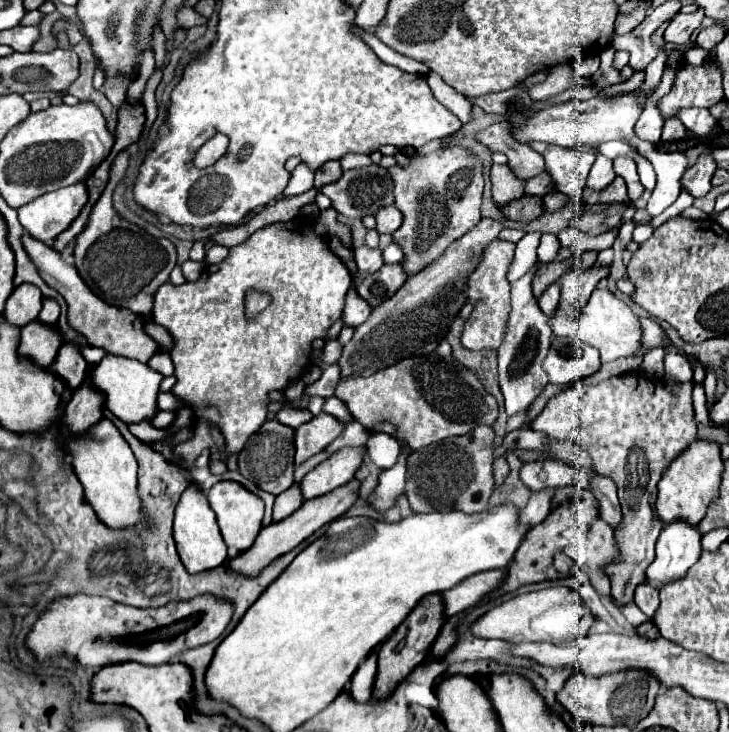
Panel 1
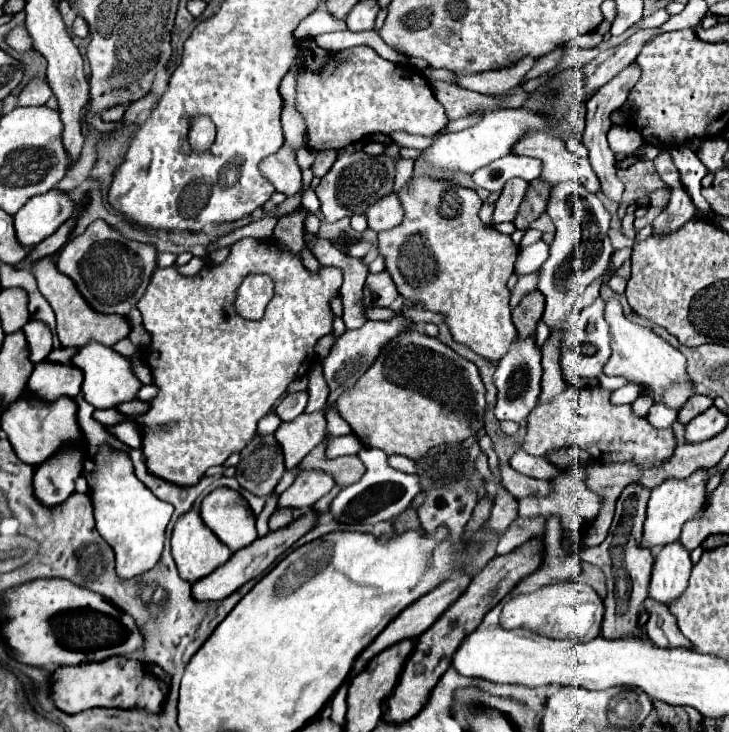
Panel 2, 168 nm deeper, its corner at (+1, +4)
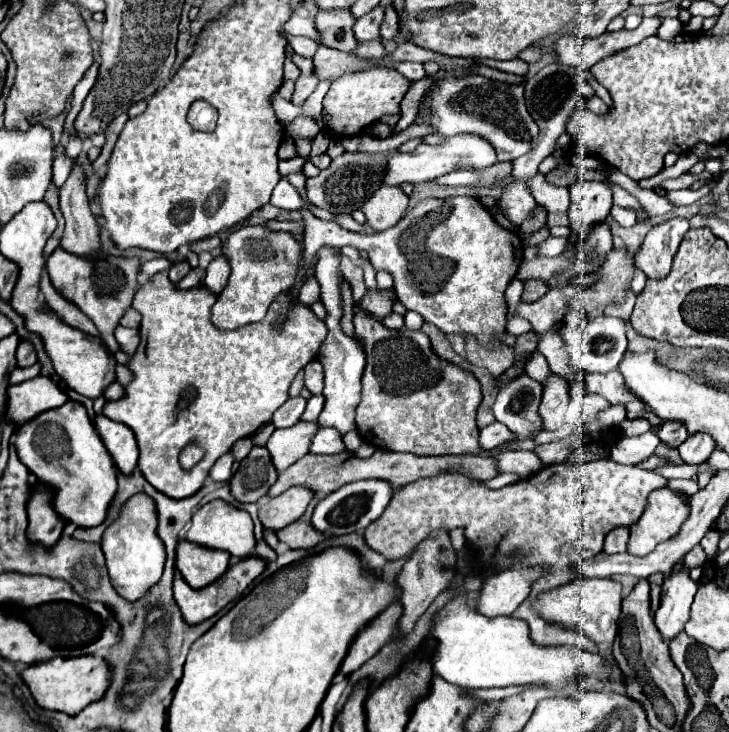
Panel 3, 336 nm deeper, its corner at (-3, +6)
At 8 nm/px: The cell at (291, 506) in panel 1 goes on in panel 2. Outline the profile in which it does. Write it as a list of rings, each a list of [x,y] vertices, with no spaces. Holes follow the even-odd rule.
[[[276,510],[270,516],[270,530],[280,530],[302,516],[302,510]]]

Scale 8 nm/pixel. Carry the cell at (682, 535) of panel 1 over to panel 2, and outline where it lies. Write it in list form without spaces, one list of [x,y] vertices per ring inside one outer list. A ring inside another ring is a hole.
[[[678,542],[658,548],[656,554],[660,554],[660,558],[656,558],[652,568],[650,598],[664,606],[670,606],[682,596],[688,586],[692,568],[690,554]]]

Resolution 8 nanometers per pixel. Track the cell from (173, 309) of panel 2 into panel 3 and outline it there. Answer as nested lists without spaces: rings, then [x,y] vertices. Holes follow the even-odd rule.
[[[158,272],[158,274],[150,276],[148,282],[140,286],[140,290],[136,292],[134,302],[132,302],[132,308],[138,310],[138,312],[142,314],[142,324],[140,324],[140,346],[136,348],[134,358],[132,358],[132,362],[130,362],[130,366],[128,366],[128,368],[134,372],[134,382],[126,388],[126,398],[124,398],[124,400],[108,402],[108,404],[104,406],[104,416],[108,416],[110,420],[122,422],[122,424],[126,424],[126,426],[132,428],[132,432],[136,434],[136,440],[138,440],[138,448],[140,448],[140,458],[138,458],[138,468],[140,468],[140,472],[144,474],[144,478],[146,478],[156,490],[164,492],[164,494],[170,496],[170,498],[188,498],[188,496],[196,494],[196,490],[202,488],[202,484],[204,484],[204,480],[206,480],[206,476],[208,476],[212,464],[214,464],[222,454],[230,452],[230,448],[232,448],[232,444],[234,444],[236,440],[252,436],[262,424],[266,424],[266,422],[272,420],[272,414],[288,400],[288,388],[290,388],[294,376],[296,376],[308,362],[312,362],[312,360],[318,356],[318,348],[320,348],[324,336],[328,334],[328,328],[326,328],[324,320],[320,320],[320,318],[312,312],[310,306],[306,306],[306,304],[294,300],[294,298],[292,298],[292,290],[290,290],[290,292],[282,292],[282,294],[270,304],[268,316],[266,316],[260,324],[248,324],[248,326],[236,328],[236,330],[232,330],[232,332],[224,332],[224,330],[220,330],[220,328],[216,328],[216,326],[212,324],[210,316],[212,316],[212,304],[214,304],[214,302],[216,302],[216,294],[210,292],[206,286],[198,286],[198,288],[190,288],[190,290],[180,290],[180,288],[176,288],[176,284],[168,278],[168,272]],[[188,444],[200,446],[200,448],[204,450],[204,458],[202,458],[194,468],[184,470],[184,468],[180,466],[180,462],[178,462],[178,456],[180,456],[180,452],[182,452]]]

